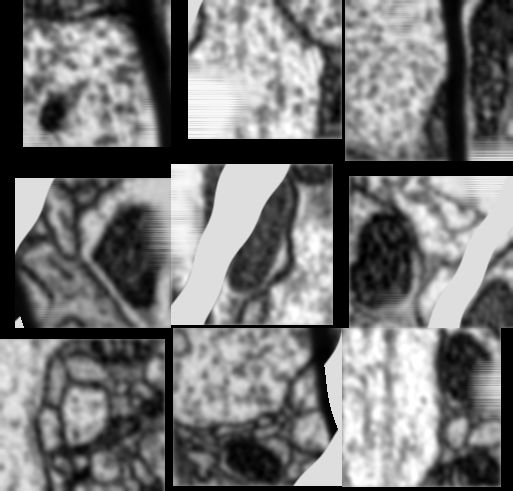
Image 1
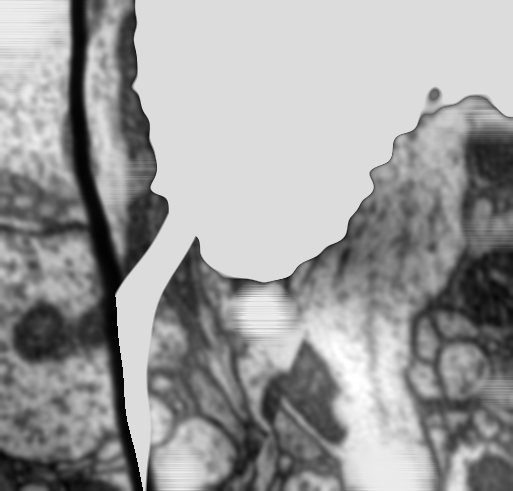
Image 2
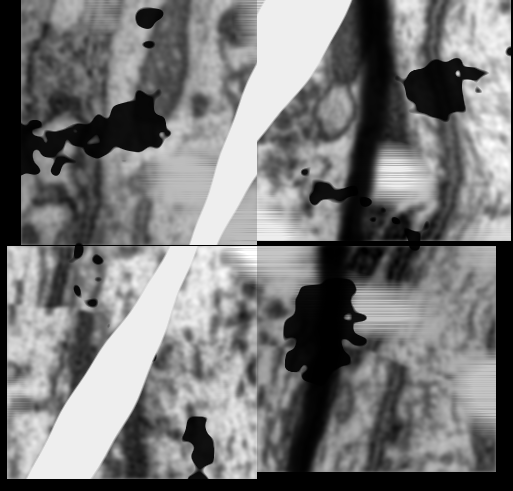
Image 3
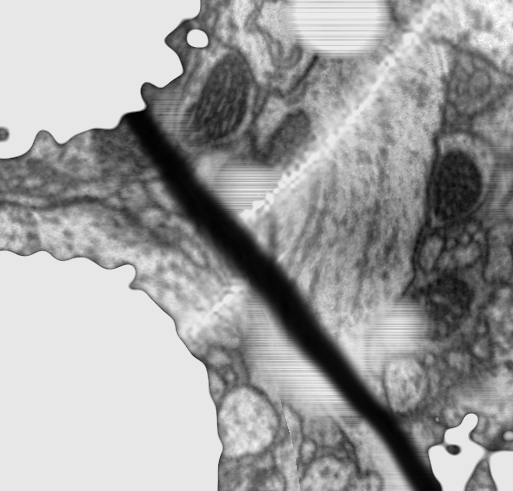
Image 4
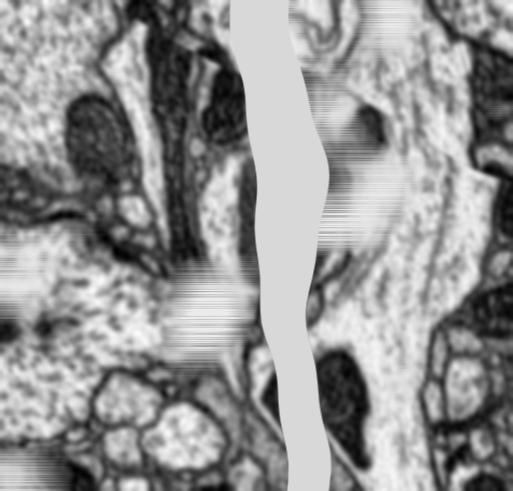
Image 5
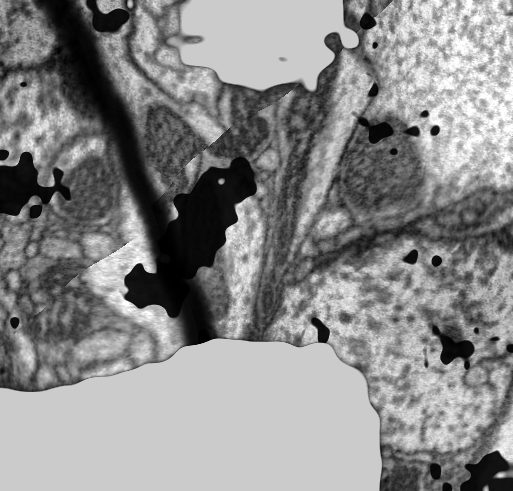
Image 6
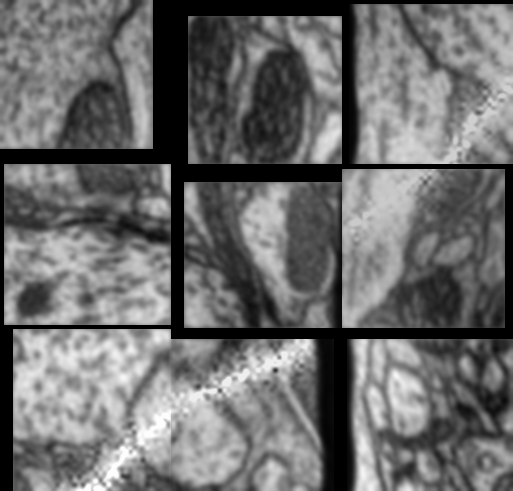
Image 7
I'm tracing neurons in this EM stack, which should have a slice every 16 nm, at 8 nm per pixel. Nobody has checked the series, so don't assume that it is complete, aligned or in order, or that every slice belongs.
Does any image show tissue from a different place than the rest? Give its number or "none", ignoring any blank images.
3

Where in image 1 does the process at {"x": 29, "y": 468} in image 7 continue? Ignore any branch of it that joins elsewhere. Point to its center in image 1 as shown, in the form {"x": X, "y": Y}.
{"x": 203, "y": 461}

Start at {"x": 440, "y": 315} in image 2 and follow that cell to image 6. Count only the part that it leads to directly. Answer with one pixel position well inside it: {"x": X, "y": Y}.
{"x": 103, "y": 346}

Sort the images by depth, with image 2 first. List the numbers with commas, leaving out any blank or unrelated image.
2, 4, 5, 7, 1, 6

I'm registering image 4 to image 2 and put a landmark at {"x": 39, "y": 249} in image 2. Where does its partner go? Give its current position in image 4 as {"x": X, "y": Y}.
{"x": 40, "y": 221}

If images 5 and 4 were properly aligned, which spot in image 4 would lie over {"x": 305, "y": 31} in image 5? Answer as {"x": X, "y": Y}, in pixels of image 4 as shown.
{"x": 269, "y": 47}

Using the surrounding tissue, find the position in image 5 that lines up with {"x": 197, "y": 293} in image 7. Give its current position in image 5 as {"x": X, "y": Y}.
{"x": 139, "y": 307}

